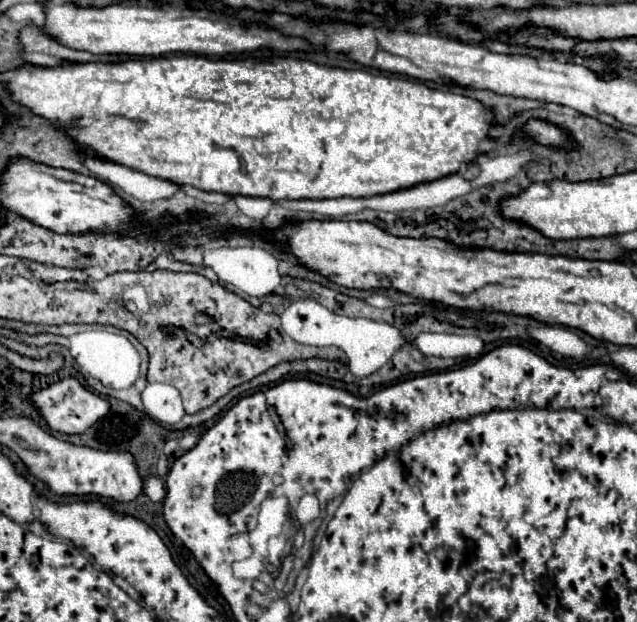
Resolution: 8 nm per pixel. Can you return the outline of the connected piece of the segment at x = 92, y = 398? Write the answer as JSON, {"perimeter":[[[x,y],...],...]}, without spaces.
{"perimeter":[[[73,377],[61,379],[59,383],[53,383],[53,385],[45,387],[45,389],[33,391],[29,395],[29,403],[41,413],[41,417],[45,419],[45,423],[47,423],[49,429],[59,431],[59,433],[67,433],[67,435],[85,433],[95,421],[99,421],[109,411],[109,403],[101,395],[91,393],[89,389],[85,389]]]}

